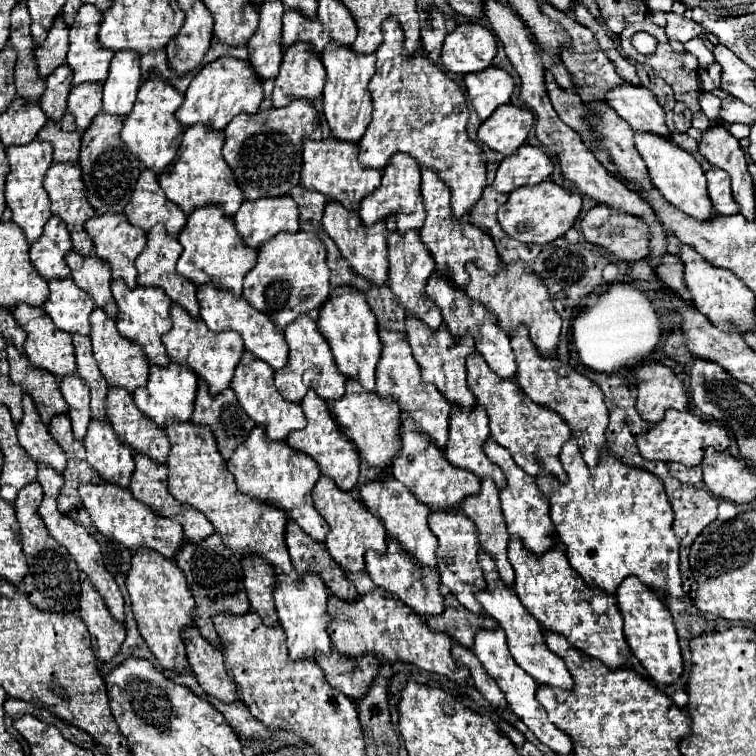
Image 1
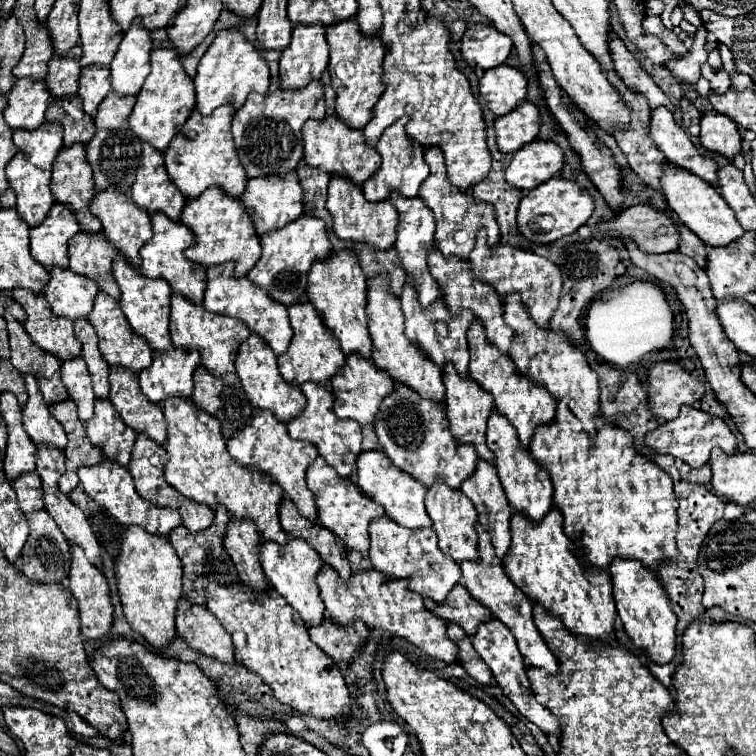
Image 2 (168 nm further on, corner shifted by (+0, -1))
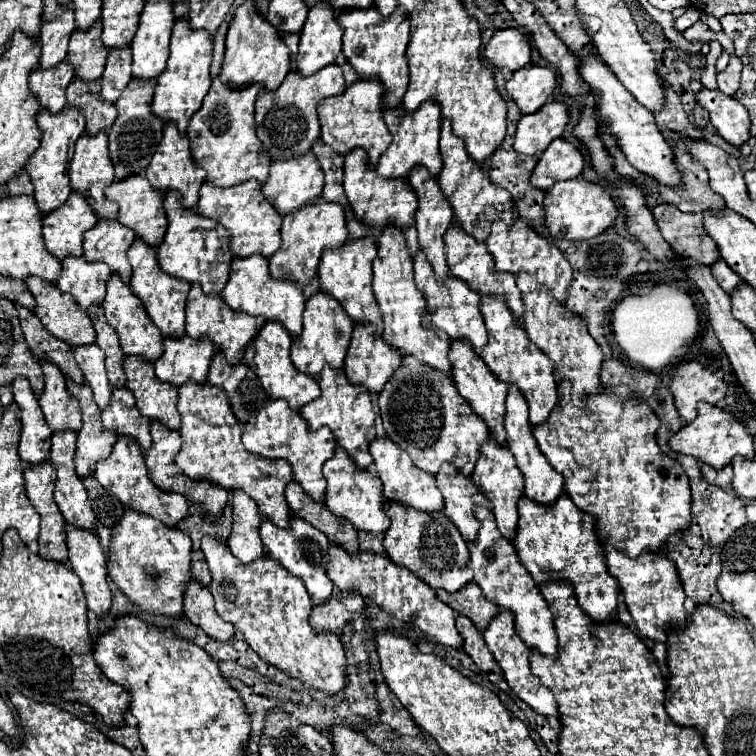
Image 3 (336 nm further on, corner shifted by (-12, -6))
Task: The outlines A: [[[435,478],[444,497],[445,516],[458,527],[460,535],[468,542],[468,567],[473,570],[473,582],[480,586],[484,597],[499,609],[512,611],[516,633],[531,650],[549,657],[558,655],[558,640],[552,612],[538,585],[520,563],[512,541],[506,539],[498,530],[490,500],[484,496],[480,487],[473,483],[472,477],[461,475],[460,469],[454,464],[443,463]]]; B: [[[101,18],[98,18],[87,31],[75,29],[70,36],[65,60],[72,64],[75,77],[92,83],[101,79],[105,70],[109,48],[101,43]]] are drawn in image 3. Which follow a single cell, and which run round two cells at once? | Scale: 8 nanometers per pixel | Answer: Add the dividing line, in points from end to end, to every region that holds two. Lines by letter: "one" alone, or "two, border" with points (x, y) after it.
A: two, border (490, 509), (480, 505), (474, 509), (474, 517), (480, 525), (475, 537), (468, 542)
B: one

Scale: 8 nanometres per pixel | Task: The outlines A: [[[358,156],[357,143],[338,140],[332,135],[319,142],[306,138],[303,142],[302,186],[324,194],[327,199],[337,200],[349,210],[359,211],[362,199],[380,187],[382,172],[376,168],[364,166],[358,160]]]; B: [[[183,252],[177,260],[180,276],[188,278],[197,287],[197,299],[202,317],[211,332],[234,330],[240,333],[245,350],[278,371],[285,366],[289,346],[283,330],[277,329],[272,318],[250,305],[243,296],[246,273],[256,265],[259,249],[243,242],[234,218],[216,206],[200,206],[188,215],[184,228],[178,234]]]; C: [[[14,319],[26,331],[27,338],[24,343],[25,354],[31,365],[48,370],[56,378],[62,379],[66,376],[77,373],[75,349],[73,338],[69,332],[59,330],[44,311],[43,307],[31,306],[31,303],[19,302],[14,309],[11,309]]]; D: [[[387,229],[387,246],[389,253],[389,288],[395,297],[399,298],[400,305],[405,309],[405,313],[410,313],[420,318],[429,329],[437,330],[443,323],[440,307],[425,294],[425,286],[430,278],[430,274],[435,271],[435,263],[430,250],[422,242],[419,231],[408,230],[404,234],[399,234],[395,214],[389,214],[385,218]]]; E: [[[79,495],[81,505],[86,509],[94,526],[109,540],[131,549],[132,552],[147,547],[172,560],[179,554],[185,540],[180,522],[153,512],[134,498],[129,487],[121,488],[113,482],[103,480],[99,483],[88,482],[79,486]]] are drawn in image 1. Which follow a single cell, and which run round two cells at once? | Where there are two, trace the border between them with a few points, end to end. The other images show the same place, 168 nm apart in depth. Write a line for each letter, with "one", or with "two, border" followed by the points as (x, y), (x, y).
A: one
B: two, border (197, 287), (202, 284), (212, 284), (242, 295)
C: one
D: one
E: one

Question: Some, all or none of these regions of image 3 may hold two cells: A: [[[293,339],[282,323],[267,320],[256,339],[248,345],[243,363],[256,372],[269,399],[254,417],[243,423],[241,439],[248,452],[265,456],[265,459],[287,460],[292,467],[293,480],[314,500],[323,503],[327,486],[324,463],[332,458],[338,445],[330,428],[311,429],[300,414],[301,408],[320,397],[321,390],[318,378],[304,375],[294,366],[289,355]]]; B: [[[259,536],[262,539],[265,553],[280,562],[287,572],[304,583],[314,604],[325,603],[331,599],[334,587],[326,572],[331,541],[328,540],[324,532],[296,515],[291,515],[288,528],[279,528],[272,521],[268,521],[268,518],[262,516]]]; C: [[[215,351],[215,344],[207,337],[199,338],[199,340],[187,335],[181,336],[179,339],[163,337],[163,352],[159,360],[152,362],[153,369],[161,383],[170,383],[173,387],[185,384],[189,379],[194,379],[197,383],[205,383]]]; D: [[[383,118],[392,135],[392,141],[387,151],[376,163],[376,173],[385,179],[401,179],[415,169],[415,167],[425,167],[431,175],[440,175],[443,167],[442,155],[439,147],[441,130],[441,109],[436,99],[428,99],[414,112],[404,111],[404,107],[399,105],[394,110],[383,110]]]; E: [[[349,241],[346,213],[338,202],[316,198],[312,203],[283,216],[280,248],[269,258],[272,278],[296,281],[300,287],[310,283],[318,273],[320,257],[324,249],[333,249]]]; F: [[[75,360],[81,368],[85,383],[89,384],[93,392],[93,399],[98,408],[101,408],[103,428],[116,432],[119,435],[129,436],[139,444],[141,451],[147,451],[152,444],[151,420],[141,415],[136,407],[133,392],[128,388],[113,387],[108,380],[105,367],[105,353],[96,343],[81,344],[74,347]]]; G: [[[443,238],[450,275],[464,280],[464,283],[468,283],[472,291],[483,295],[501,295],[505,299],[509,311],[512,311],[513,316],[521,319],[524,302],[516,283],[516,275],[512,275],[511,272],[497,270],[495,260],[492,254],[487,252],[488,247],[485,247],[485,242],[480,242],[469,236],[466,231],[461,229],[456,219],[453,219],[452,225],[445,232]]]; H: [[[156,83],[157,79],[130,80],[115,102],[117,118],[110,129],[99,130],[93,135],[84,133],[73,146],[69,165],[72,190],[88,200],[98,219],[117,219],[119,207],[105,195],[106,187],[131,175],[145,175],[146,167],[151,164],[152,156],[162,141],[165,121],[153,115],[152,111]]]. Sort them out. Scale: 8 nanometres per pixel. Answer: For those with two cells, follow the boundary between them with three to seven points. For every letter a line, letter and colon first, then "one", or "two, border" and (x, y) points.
A: two, border (269, 398), (280, 397), (290, 407), (298, 411)
B: one
C: one
D: one
E: one
F: two, border (113, 387), (109, 402), (101, 409)
G: one
H: two, border (107, 131), (107, 147), (115, 180)

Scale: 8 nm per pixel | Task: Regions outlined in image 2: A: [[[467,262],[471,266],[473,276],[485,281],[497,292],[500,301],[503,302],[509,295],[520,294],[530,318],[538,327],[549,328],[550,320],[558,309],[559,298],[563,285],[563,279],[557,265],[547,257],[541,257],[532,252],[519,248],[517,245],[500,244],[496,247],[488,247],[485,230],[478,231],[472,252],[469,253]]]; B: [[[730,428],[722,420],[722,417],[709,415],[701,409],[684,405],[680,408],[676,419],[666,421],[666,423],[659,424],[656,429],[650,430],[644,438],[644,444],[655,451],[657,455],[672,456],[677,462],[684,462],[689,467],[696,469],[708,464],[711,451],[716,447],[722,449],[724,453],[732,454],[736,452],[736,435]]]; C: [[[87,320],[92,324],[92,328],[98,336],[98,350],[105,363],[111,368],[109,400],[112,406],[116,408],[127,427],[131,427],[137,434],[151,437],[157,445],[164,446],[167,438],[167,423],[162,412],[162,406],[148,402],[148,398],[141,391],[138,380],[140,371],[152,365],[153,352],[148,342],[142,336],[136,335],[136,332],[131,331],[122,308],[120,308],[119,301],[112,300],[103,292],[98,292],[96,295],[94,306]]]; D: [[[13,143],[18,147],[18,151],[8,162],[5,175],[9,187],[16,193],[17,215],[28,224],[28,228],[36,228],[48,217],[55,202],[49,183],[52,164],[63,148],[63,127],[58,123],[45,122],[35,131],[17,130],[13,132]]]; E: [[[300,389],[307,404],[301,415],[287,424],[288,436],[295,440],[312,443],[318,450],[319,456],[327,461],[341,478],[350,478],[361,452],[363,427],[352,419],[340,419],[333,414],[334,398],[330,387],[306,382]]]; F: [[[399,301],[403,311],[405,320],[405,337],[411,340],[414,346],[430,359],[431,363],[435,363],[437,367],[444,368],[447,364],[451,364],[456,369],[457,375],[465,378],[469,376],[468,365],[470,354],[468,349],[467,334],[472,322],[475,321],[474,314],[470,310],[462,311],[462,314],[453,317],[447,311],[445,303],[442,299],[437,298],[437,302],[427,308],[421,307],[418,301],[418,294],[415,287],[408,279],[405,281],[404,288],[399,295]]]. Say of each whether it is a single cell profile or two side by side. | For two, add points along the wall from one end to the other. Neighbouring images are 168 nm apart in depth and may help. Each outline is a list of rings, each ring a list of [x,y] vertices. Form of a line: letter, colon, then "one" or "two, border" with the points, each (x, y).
A: one
B: one
C: two, border (111, 368), (113, 366), (122, 366), (137, 374)
D: one
E: one
F: one

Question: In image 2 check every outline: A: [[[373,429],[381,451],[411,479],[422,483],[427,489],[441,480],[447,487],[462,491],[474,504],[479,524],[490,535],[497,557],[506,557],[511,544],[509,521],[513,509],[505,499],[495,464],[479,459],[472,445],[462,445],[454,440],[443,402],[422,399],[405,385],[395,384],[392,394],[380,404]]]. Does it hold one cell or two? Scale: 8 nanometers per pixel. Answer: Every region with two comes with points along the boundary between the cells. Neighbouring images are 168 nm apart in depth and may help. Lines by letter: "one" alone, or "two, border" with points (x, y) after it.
A: two, border (479, 459), (475, 464), (473, 473), (460, 485), (460, 489)

